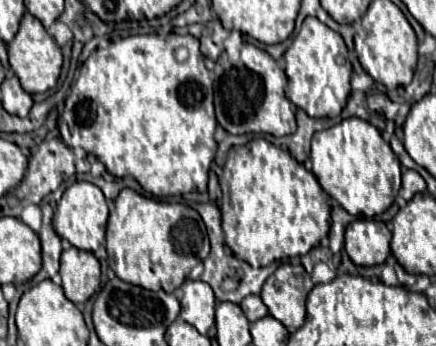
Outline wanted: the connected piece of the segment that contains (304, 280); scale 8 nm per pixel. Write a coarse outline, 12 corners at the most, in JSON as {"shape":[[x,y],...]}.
{"shape":[[280,265],[262,287],[270,315],[302,327],[314,283],[302,265]]}

